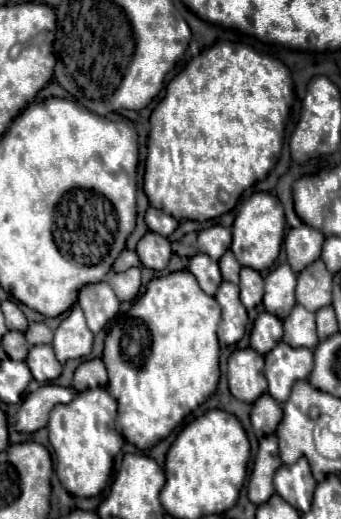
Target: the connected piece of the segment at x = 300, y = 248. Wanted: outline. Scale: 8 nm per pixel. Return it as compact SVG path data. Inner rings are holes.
M300 225L298 229L292 229L286 235L286 241L284 241L284 249L286 249L286 255L288 255L288 265L296 273L302 271L314 259L320 257L322 243L324 243L324 235L310 225Z

